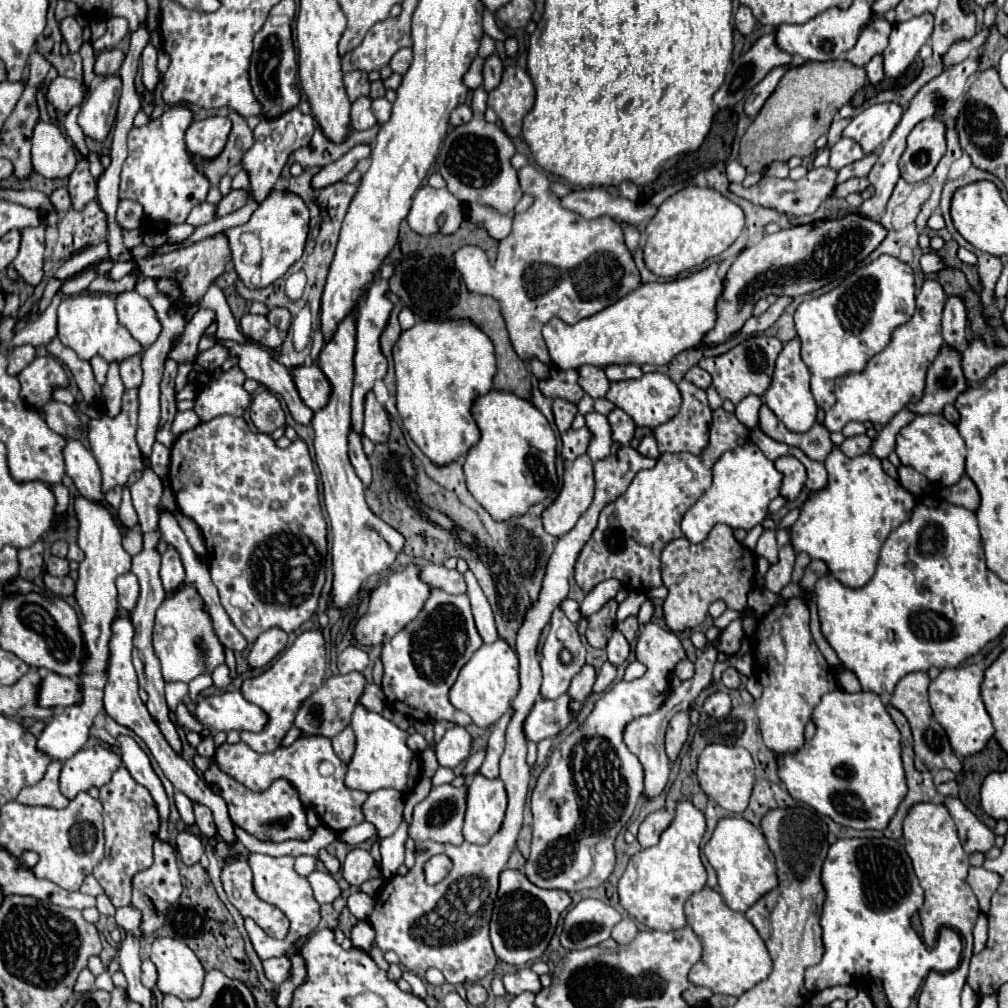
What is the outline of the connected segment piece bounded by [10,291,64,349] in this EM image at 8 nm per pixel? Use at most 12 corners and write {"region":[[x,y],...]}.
{"region":[[52,299],[36,321],[14,335],[10,349],[24,343],[40,347],[56,337],[56,307]]}

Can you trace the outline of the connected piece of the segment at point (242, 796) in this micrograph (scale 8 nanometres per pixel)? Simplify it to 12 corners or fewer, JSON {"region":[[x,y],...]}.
{"region":[[220,771],[220,789],[234,825],[260,841],[310,839],[314,829],[296,787],[276,779],[256,793]]}

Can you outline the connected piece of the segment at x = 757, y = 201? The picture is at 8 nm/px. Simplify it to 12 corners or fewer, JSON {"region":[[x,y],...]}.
{"region":[[830,167],[800,181],[762,177],[732,191],[786,215],[812,215],[836,183]]}

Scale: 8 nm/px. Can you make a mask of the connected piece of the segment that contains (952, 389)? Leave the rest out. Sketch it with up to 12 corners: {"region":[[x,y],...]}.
{"region":[[942,347],[926,373],[924,397],[906,409],[942,413],[968,389],[962,351]]}

